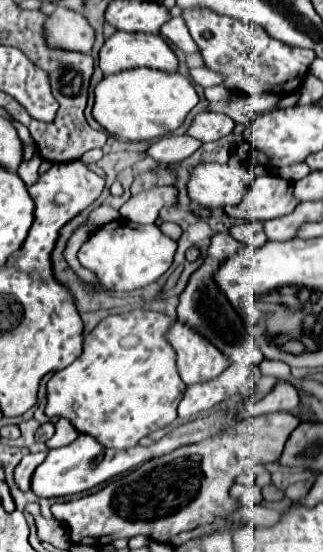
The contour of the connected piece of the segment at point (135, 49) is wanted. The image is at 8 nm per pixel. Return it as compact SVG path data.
M114 32L104 42L100 50L100 70L104 76L142 66L164 72L178 72L180 62L162 36L142 32Z

